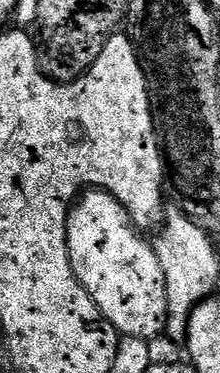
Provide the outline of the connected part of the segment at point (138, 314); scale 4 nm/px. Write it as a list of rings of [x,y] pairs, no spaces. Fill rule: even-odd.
[[[90,188],[85,191],[75,201],[66,220],[66,231],[68,232],[68,252],[70,253],[70,263],[72,264],[72,272],[76,276],[76,280],[88,292],[90,299],[96,304],[96,308],[100,308],[102,317],[107,322],[113,324],[114,329],[118,331],[119,335],[128,338],[145,338],[147,340],[154,340],[154,337],[159,333],[160,335],[166,329],[166,317],[168,316],[168,292],[164,284],[164,268],[160,268],[160,260],[158,259],[158,252],[153,241],[149,242],[147,235],[139,231],[138,227],[132,224],[132,216],[124,208],[124,204],[120,204],[120,200],[116,200],[116,196],[112,196],[107,190],[100,190],[97,188]]]

